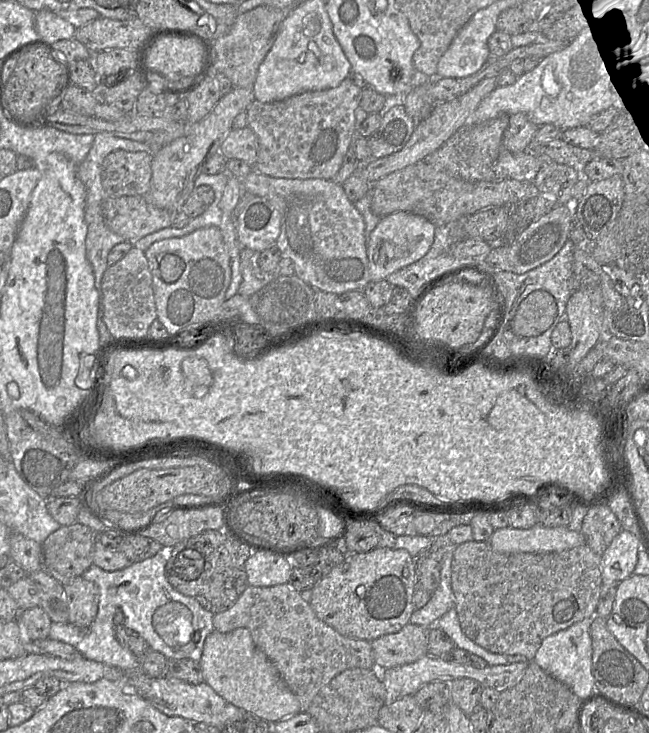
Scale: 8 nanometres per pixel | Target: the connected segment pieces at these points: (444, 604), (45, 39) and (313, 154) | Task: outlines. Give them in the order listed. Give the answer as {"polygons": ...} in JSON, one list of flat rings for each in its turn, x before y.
{"polygons":[[[448,551,440,562,440,583,432,593,429,602,421,609,415,610,410,617,410,624,434,626,452,607,455,596,451,587,451,564,454,551]],[[47,9,35,12,35,27,39,34,35,40,50,46,56,41,74,38,77,29,70,22]],[[346,78,336,88,309,91,271,103,254,100,246,110,247,126,258,138,257,161,252,170,275,178,332,180,352,141,361,92]]]}

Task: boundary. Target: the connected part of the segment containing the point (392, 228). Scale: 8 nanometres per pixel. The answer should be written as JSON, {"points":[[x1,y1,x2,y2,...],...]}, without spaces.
{"points":[[396,212,381,218,367,244,370,281,386,279,393,272,424,257,434,242,435,230,432,222,409,212]]}

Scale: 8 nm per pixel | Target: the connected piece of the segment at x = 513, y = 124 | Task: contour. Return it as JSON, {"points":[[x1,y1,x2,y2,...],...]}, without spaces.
{"points":[[523,113,509,116,509,125,506,128,502,140,502,151,518,154,530,149,531,141,538,126,530,121]]}

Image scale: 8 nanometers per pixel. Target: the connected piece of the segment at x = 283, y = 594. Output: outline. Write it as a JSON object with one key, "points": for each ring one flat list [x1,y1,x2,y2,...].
{"points":[[288,583,271,587,249,585,232,607,214,614,213,627,221,633,248,629,255,645,271,660,297,697,301,712,307,712,316,694,343,671,376,669,371,642,340,635,321,621,311,605]]}

